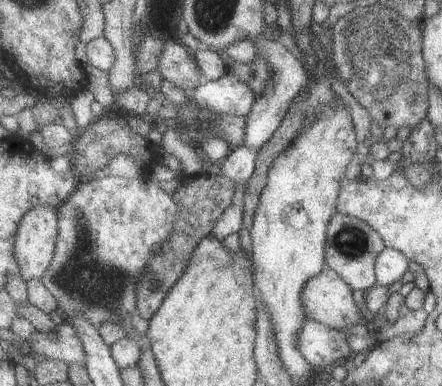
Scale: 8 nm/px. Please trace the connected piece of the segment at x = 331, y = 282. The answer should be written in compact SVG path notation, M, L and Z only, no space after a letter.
M324 265L320 272L303 284L300 302L304 317L336 330L348 329L357 323L367 322L367 316L360 313L355 306L351 292L352 289L349 289L332 269Z

